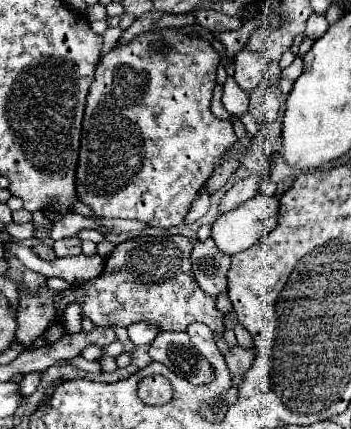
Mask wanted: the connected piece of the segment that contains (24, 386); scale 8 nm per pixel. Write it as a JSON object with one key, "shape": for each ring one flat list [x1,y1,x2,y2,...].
{"shape":[[41,371,27,373,27,375,23,377,23,381,19,383,19,387,21,387,21,393,23,393,25,397,29,397,29,395,31,395,31,393,37,389,37,385,39,385,41,377,43,377,43,373,41,373]]}

